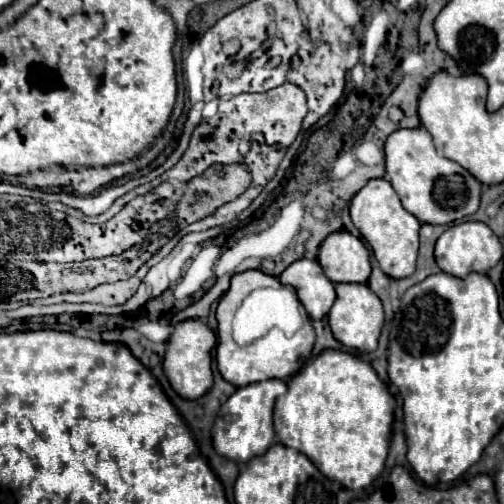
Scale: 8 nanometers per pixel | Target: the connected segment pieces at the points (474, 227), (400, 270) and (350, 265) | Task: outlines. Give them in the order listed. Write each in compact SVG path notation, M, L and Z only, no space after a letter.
M461 222L461 224L455 224L449 230L445 230L437 238L437 244L435 244L437 266L443 272L447 272L451 276L459 276L459 278L465 278L471 272L485 274L501 258L503 258L503 246L501 246L499 238L493 234L493 230L487 224L483 224L483 222Z
M383 178L369 180L357 192L357 196L351 200L349 212L351 212L353 224L357 226L361 236L371 246L373 256L377 258L381 270L387 276L391 276L391 278L407 278L407 276L411 276L415 272L421 224L419 224L419 220L413 214L409 214L401 206L393 186L387 180L383 180Z
M347 230L333 232L321 242L317 262L321 264L325 276L335 284L367 282L371 274L367 246Z

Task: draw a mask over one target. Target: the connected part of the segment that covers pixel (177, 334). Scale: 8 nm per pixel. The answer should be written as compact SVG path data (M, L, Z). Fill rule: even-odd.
M185 320L179 322L167 342L167 354L163 358L163 370L169 378L169 384L179 396L185 400L201 398L213 386L213 372L211 372L211 350L215 346L215 334L211 328L201 320Z

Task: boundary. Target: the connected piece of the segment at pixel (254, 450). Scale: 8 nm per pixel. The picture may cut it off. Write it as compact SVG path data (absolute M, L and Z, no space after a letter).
M263 380L243 388L237 388L229 400L221 406L219 416L213 426L213 446L215 450L235 462L247 462L251 456L261 456L275 442L273 432L273 406L279 394L287 392L283 380Z

